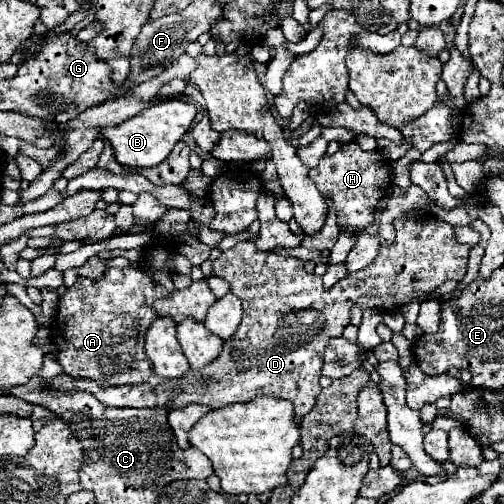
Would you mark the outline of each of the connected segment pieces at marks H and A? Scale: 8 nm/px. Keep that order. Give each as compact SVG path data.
M357 142L343 144L333 156L323 156L319 166L309 172L309 178L317 184L319 192L329 196L337 208L337 224L343 226L363 226L373 222L375 202L379 202L387 188L391 186L391 166L381 150L365 152Z
M135 266L109 268L99 282L89 278L77 278L75 286L67 288L61 296L57 316L51 324L51 338L57 346L57 362L69 376L95 380L103 388L145 382L153 374L151 362L145 354L145 332L157 318L153 302L167 294L169 292L161 284L153 282L143 270Z

